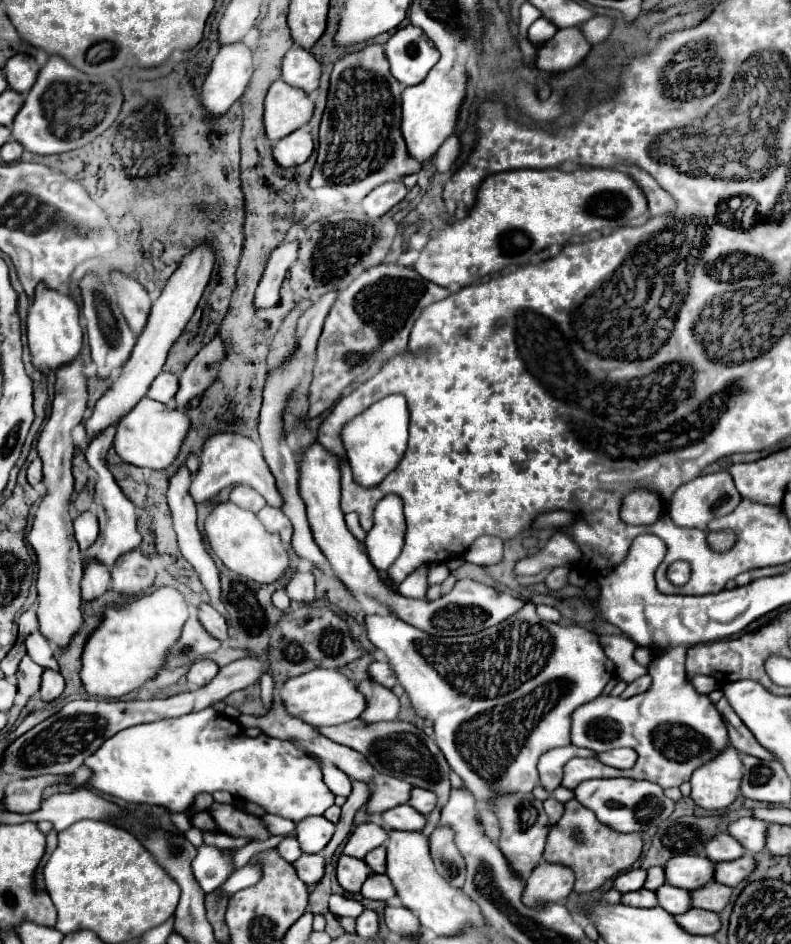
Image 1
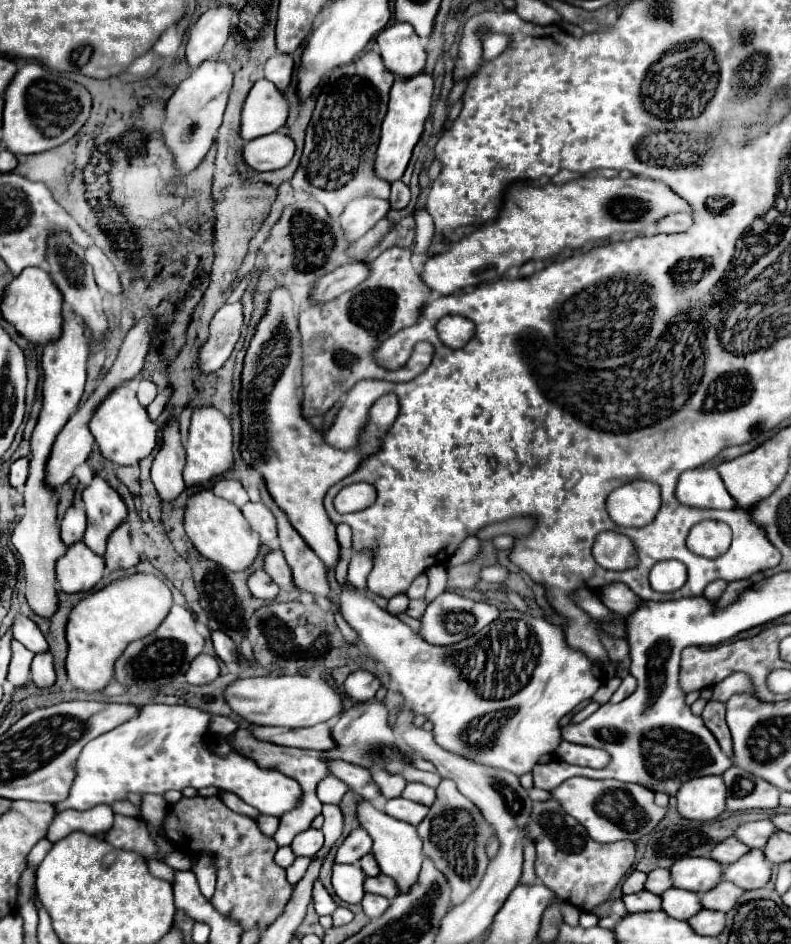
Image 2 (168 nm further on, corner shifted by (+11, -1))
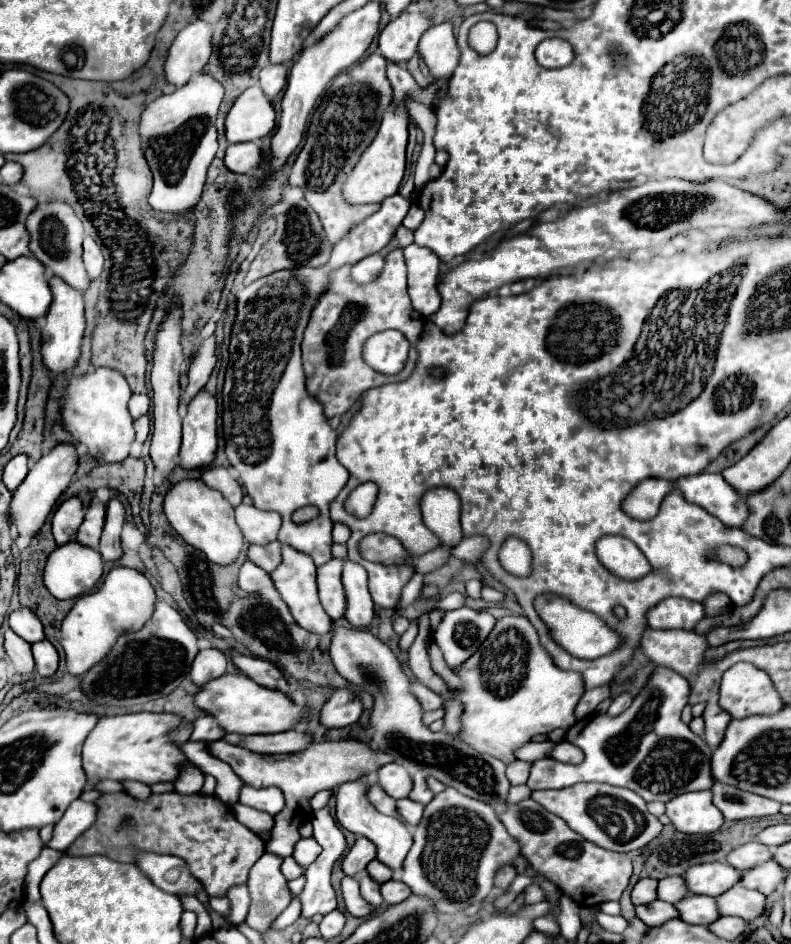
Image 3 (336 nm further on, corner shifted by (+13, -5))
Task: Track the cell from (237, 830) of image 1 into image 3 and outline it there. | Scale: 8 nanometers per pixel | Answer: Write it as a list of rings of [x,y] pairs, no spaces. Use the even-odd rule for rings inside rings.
[[[117,792],[103,794],[95,804],[99,806],[97,822],[67,848],[67,854],[103,854],[117,862],[133,862],[137,848],[173,854],[187,862],[193,876],[201,880],[209,896],[221,898],[227,896],[229,888],[247,884],[251,866],[265,852],[265,842],[241,822],[237,822],[233,810],[229,810],[215,796],[181,796],[171,792],[151,794],[147,800],[137,800],[127,792]]]

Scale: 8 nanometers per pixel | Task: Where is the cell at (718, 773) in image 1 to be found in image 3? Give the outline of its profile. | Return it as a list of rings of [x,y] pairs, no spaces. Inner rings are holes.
[[[685,792],[667,802],[667,812],[671,824],[685,834],[705,834],[717,832],[725,818],[721,810],[713,804],[713,792]]]

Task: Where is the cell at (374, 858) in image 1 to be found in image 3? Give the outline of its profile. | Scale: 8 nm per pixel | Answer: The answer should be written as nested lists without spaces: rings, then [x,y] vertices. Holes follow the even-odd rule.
[[[371,860],[365,870],[367,870],[367,874],[369,874],[375,882],[379,882],[379,884],[383,884],[383,882],[387,882],[387,880],[393,878],[393,870],[389,870],[389,868],[387,868],[385,864],[381,864],[379,860]]]

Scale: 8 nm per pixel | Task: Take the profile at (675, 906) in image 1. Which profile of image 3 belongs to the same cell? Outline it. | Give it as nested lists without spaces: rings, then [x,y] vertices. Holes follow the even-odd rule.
[[[689,894],[685,896],[685,900],[679,900],[675,908],[679,912],[679,918],[689,924],[711,924],[713,920],[719,918],[715,898],[711,896]]]

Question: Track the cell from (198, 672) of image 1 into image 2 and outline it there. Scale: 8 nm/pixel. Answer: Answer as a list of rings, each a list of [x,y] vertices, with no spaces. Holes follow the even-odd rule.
[[[199,654],[191,662],[191,666],[189,666],[185,676],[187,676],[189,684],[209,684],[219,676],[219,672],[221,672],[221,668],[219,668],[219,662],[217,662],[215,656]]]

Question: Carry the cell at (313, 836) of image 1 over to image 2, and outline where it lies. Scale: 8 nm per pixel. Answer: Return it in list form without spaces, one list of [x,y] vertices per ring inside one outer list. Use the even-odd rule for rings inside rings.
[[[309,828],[301,834],[297,834],[291,844],[295,856],[309,856],[309,858],[313,858],[321,846],[323,846],[323,832],[315,830],[315,828]]]

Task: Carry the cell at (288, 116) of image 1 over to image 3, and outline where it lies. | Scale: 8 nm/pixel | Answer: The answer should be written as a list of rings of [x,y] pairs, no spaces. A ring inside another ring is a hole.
[[[259,86],[247,88],[233,104],[225,120],[227,140],[235,142],[251,142],[261,140],[275,128],[275,110],[271,100],[261,92]]]

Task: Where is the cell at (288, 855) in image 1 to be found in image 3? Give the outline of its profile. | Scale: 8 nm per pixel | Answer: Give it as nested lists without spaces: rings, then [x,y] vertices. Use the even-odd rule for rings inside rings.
[[[287,856],[287,858],[283,858],[281,872],[285,874],[285,878],[287,878],[287,880],[293,880],[293,878],[301,876],[301,874],[305,872],[305,868],[303,868],[303,866],[299,866],[299,864],[293,860],[293,856]]]

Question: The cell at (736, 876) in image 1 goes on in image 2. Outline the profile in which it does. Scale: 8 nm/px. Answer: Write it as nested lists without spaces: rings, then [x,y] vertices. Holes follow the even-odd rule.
[[[751,850],[747,856],[739,858],[735,864],[729,864],[723,872],[725,880],[731,880],[733,884],[753,890],[763,888],[771,878],[771,862],[765,858],[763,850]]]

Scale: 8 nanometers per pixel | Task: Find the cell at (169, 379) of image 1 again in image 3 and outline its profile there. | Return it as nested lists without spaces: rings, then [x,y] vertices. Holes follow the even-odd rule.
[[[133,394],[129,400],[129,412],[133,418],[139,418],[147,414],[149,410],[149,396],[147,394]]]

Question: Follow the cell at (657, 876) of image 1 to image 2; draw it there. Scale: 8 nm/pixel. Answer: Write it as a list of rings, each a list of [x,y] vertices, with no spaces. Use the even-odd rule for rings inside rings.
[[[657,868],[655,872],[649,872],[649,874],[647,874],[647,884],[645,884],[645,888],[647,888],[649,892],[655,892],[655,894],[661,896],[665,890],[673,888],[673,884],[671,884],[671,872],[665,870],[665,868]]]

